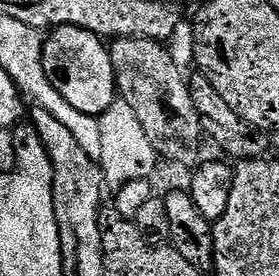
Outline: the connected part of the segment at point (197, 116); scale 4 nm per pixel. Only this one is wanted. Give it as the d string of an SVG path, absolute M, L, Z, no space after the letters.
M117 40L109 46L109 55L111 56L111 64L115 68L115 80L117 81L117 92L120 101L131 104L131 109L135 112L135 117L139 119L139 125L142 126L143 132L147 132L147 140L151 140L151 144L155 148L155 152L162 159L170 158L173 162L185 162L188 158L193 158L197 154L197 149L201 146L201 138L203 142L203 114L199 109L199 102L193 99L193 94L189 91L189 86L185 83L185 78L181 75L181 70L177 67L175 59L169 55L170 47L164 42L150 42L148 40Z

